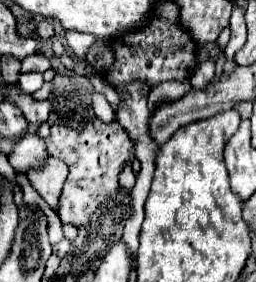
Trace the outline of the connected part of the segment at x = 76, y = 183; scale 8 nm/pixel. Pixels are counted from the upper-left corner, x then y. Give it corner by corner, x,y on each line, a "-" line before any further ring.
93,119
83,129
71,129
57,123
51,125
51,133
49,137
45,137
45,145
49,155
59,157
69,165
69,177
65,179
65,185
59,195
57,215
63,225
69,223
77,229
85,227
91,221
95,209
105,199
117,193
121,171
135,159
133,141
117,121
103,123
101,119

